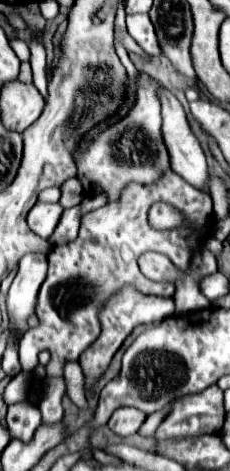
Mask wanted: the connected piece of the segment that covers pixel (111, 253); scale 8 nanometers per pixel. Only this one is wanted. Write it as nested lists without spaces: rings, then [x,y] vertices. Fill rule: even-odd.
[[[169,171],[157,185],[129,185],[121,193],[121,201],[105,205],[81,217],[79,237],[71,243],[57,245],[49,253],[49,275],[43,281],[37,297],[35,315],[39,319],[37,327],[27,329],[19,343],[19,361],[25,373],[35,369],[35,359],[41,351],[51,353],[51,361],[45,367],[49,377],[63,377],[63,363],[77,361],[79,355],[99,337],[101,323],[99,313],[105,303],[119,293],[123,287],[133,287],[145,295],[171,297],[175,285],[169,281],[147,279],[137,265],[137,259],[145,251],[155,251],[167,255],[171,263],[183,273],[189,271],[193,251],[199,247],[213,227],[213,203],[205,191],[197,191],[187,185],[177,173]],[[153,203],[173,205],[185,215],[185,225],[175,229],[155,229],[147,221],[147,213]]]

